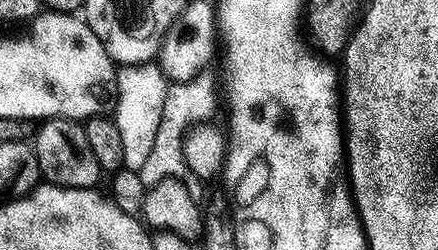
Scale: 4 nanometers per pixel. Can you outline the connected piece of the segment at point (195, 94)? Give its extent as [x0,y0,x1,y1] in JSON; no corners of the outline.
[139,69,218,186]

